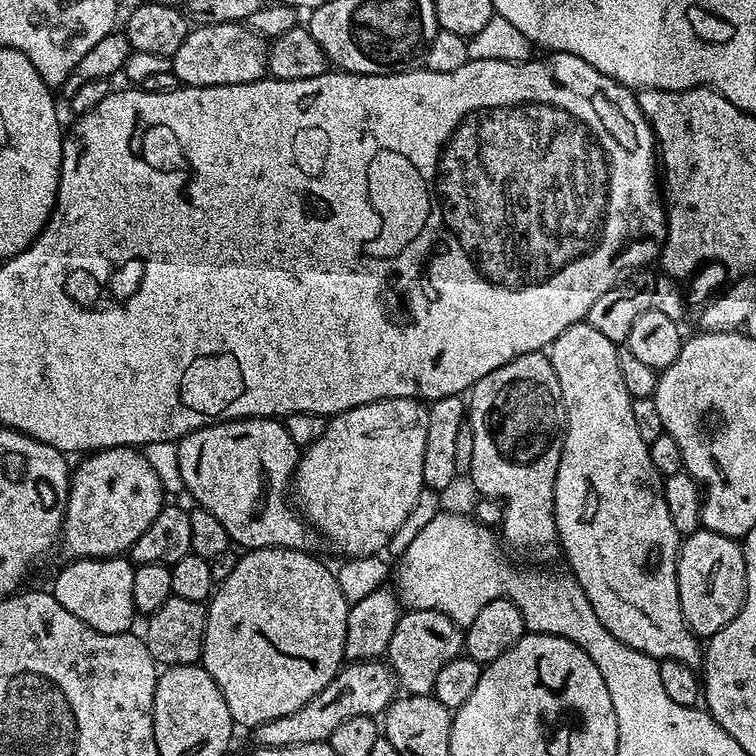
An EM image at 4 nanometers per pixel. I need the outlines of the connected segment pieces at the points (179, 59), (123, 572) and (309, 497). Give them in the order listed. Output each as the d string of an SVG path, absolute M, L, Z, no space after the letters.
M247 23L202 24L189 31L186 42L170 57L172 72L189 88L249 84L268 76L268 45L269 41L251 32Z
M123 555L106 556L103 560L73 559L57 574L50 591L64 609L86 622L86 626L102 634L122 634L133 627L132 619L138 616L134 606L135 573L131 559Z
M390 398L389 400L379 400L370 402L366 406L358 406L354 410L346 410L342 414L331 417L326 426L326 434L318 438L318 442L308 445L300 453L300 460L296 463L296 474L292 478L290 485L294 493L295 503L299 511L311 527L325 541L328 540L341 552L341 557L355 558L358 556L375 556L383 553L383 548L395 538L400 532L400 527L412 516L412 511L416 508L416 503L420 500L420 492L425 491L424 479L422 478L422 454L426 454L426 426L428 425L428 410L421 401L415 398Z

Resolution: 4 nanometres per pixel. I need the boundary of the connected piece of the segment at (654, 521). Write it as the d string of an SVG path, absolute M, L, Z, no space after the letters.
M581 322L562 330L558 338L550 346L550 359L554 366L554 374L558 374L558 386L562 386L562 398L568 411L568 428L564 432L564 445L562 458L558 462L558 474L554 482L554 514L556 515L556 535L558 537L559 551L564 551L568 559L570 575L578 581L580 589L590 598L590 606L594 606L594 614L598 614L598 622L618 638L618 642L626 642L634 650L652 656L658 661L673 660L690 666L693 670L699 669L702 664L702 644L684 621L684 615L678 602L678 578L676 577L676 554L680 551L681 533L674 530L674 522L670 522L670 510L666 510L664 485L654 462L650 462L648 443L638 434L638 426L634 422L632 409L632 396L626 390L626 382L622 382L622 370L618 367L618 358L621 349L610 338L605 338L599 330L594 330L586 322Z

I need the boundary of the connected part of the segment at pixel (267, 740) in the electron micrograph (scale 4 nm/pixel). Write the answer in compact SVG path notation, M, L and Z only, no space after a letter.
M357 660L348 662L340 673L331 680L306 706L286 714L282 718L270 718L270 722L257 724L254 729L256 744L261 748L278 746L302 746L303 744L322 744L328 741L330 734L350 718L370 716L379 717L398 695L398 681L395 672L387 663L380 660Z

